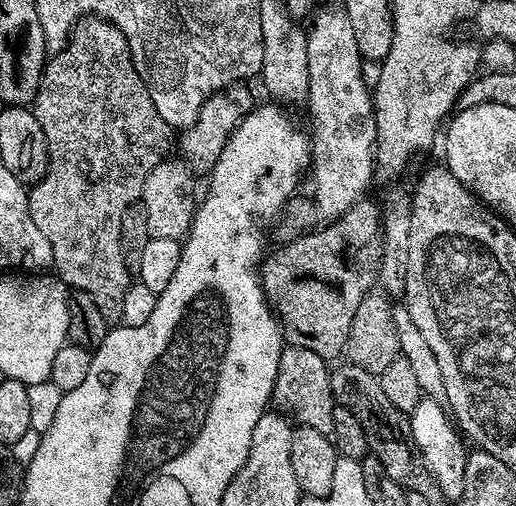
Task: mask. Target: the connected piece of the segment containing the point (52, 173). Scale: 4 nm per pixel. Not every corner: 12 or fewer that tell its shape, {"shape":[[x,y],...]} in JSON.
{"shape":[[107,18],[78,19],[32,109],[28,190],[57,277],[121,323],[126,207],[171,127]]}

